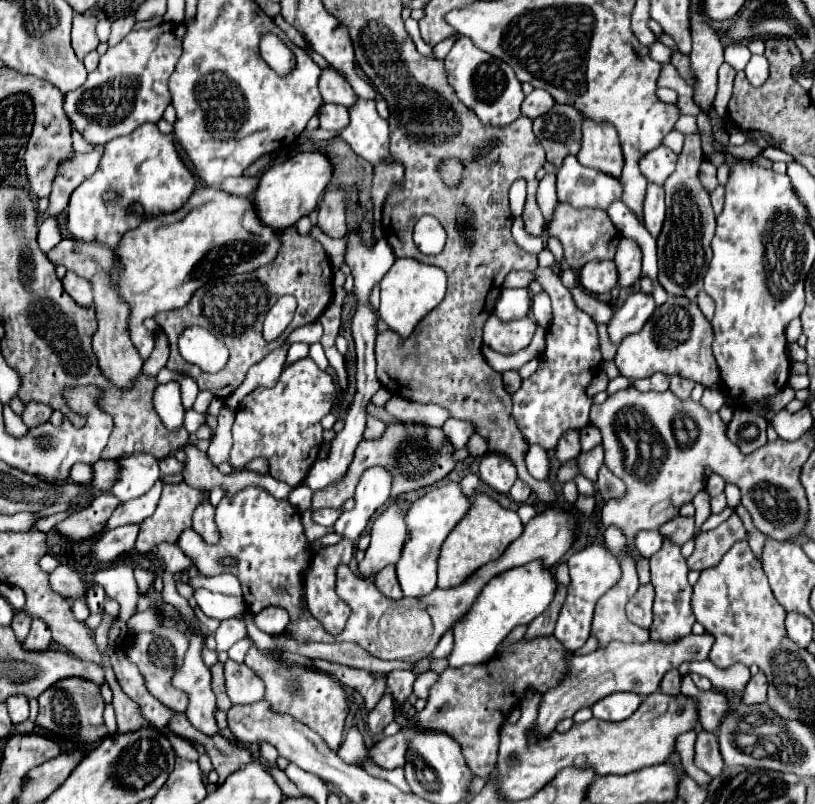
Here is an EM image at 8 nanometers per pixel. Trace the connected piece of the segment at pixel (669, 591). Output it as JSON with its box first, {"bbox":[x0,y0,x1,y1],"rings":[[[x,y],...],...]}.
{"bbox":[650,540,696,642],"rings":[[[664,540],[662,548],[650,558],[650,572],[652,572],[652,586],[654,586],[655,598],[653,604],[653,622],[650,626],[650,640],[652,642],[676,642],[678,638],[684,638],[692,632],[692,626],[696,622],[690,598],[692,598],[692,586],[688,584],[688,566],[684,556],[680,554],[678,546],[672,546],[668,540]]]}

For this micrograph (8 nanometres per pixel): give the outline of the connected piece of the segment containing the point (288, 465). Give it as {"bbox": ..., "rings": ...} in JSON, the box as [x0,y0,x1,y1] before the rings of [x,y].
{"bbox":[230,358,336,486],"rings":[[[302,358],[286,366],[278,378],[278,384],[274,388],[256,388],[250,392],[236,410],[236,422],[232,426],[234,434],[234,446],[230,452],[230,464],[234,468],[242,468],[256,456],[266,456],[270,462],[270,476],[276,480],[282,480],[290,486],[298,486],[304,482],[304,476],[308,474],[308,468],[316,462],[320,444],[322,444],[322,426],[320,420],[324,414],[328,414],[336,400],[336,384],[332,376],[324,370],[320,370],[312,358]]]}

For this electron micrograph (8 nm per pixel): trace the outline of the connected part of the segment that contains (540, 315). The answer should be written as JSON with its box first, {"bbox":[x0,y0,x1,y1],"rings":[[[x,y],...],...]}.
{"bbox":[532,292,552,328],"rings":[[[540,292],[540,294],[534,296],[534,300],[532,300],[532,314],[534,314],[534,318],[536,318],[536,322],[540,326],[544,326],[544,328],[550,326],[552,308],[550,308],[550,298],[548,298],[546,292]]]}

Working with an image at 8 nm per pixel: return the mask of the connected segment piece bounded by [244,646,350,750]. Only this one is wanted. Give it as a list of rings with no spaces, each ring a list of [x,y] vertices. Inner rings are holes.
[[[256,646],[250,648],[244,664],[248,668],[252,668],[256,672],[256,676],[262,678],[262,682],[266,684],[264,700],[270,704],[270,708],[274,712],[288,714],[288,716],[296,718],[298,722],[306,724],[310,730],[320,734],[322,740],[328,744],[328,748],[338,750],[338,746],[342,744],[344,722],[346,722],[346,716],[348,716],[348,710],[350,710],[350,698],[348,698],[344,686],[338,680],[334,680],[332,676],[328,676],[324,672],[312,670],[312,668],[280,666],[278,662],[260,654],[256,650]]]

